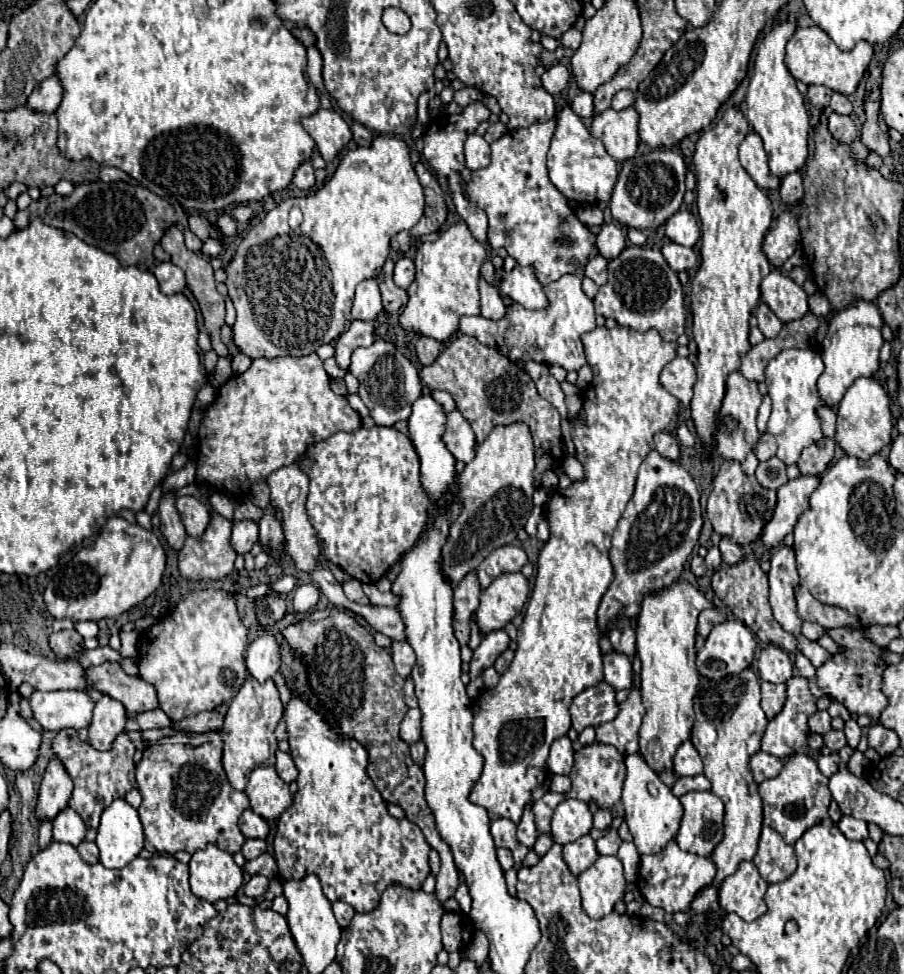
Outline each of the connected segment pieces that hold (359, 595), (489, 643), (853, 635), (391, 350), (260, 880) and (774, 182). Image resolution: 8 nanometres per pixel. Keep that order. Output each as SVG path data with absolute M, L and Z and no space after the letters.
M351 579L349 583L345 583L345 585L343 585L343 591L345 591L345 595L347 595L351 601L355 601L355 603L359 603L359 605L369 605L369 599L367 599L367 595L363 593L361 583L359 583L357 579Z
M499 629L499 631L491 631L487 635L483 635L479 647L473 651L473 659L471 659L471 669L469 669L469 677L471 683L467 685L467 693L471 699L477 699L483 691L483 681L481 681L481 673L483 669L491 667L495 663L495 659L507 649L509 645L509 635Z
M829 629L827 635L843 645L845 653L833 655L823 667L817 669L819 687L831 699L843 703L851 713L865 713L877 721L881 711L887 707L887 697L881 691L881 675L885 671L885 663L881 661L881 647L873 645L861 629Z
M377 339L371 347L355 349L349 371L359 379L359 397L367 405L375 425L391 427L395 421L409 419L411 405L421 395L417 369L391 343Z
M253 875L249 883L243 885L243 893L247 897L261 897L267 893L267 889L269 889L269 879L263 875Z
M751 131L745 141L739 147L739 159L741 165L745 167L745 171L751 175L751 179L761 187L761 189L779 189L781 179L773 177L773 173L769 173L769 165L767 165L767 153L763 149L763 141L761 137Z

